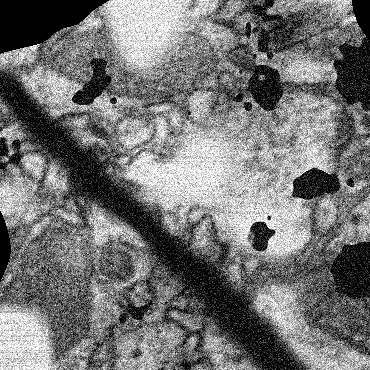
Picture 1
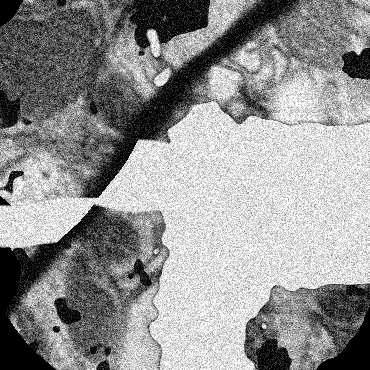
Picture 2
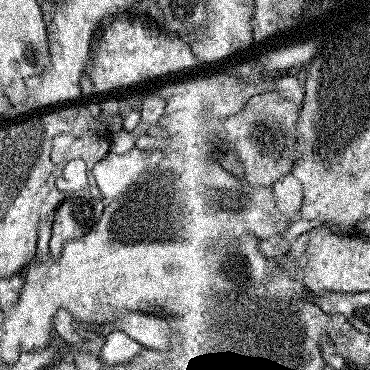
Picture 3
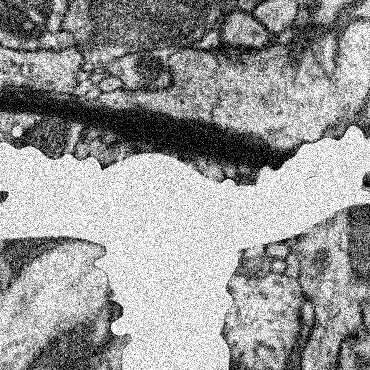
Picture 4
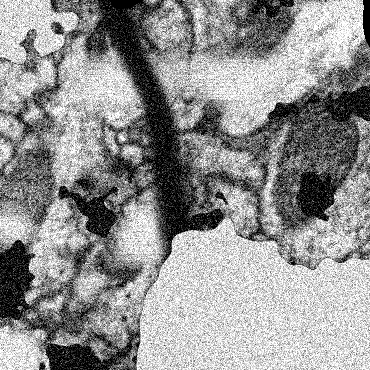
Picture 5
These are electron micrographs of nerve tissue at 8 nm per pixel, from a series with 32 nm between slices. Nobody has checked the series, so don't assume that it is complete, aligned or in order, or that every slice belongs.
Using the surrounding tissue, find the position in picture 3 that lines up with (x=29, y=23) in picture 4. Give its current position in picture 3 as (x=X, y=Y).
(x=367, y=321)

